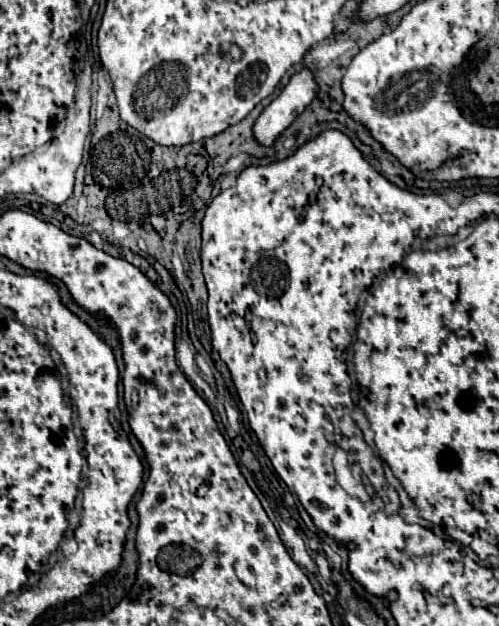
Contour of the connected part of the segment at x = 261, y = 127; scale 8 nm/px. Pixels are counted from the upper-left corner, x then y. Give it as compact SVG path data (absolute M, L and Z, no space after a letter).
M303 68L291 76L283 92L261 112L255 122L255 138L263 146L273 146L275 138L305 110L305 106L315 98L319 86L311 68Z

